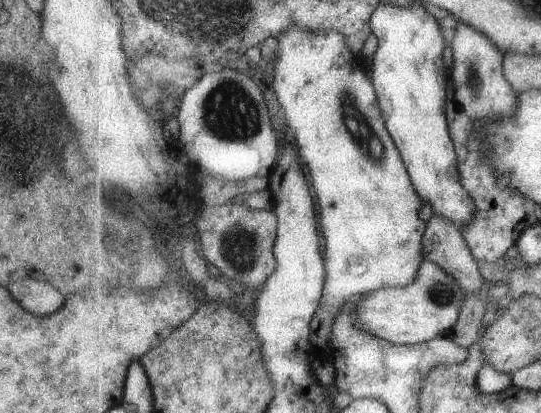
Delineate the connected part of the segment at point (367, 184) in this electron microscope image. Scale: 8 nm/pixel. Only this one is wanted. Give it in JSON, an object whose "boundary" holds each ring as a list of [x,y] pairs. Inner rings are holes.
{"boundary":[[[292,24],[282,36],[278,36],[277,42],[279,48],[275,67],[273,68],[273,90],[278,94],[280,104],[286,110],[286,120],[289,128],[294,131],[294,138],[297,141],[297,148],[300,150],[300,158],[302,163],[306,164],[309,174],[312,179],[312,184],[316,188],[316,198],[319,206],[320,226],[325,237],[325,268],[326,278],[325,287],[320,306],[314,315],[314,320],[311,323],[311,353],[313,360],[316,362],[326,362],[332,360],[336,348],[331,344],[332,332],[334,332],[334,322],[340,314],[340,310],[346,306],[353,296],[362,296],[367,292],[374,292],[381,288],[405,287],[412,284],[418,276],[418,271],[425,261],[425,234],[429,222],[424,222],[420,218],[420,208],[422,208],[422,198],[414,188],[413,180],[410,173],[404,164],[401,152],[395,145],[395,140],[389,132],[389,128],[385,124],[385,119],[382,116],[380,105],[378,104],[378,95],[373,79],[370,80],[364,72],[356,72],[356,64],[354,62],[354,51],[346,44],[346,36],[334,28],[326,28],[326,30],[310,30],[310,28],[302,28],[300,24]]]}

